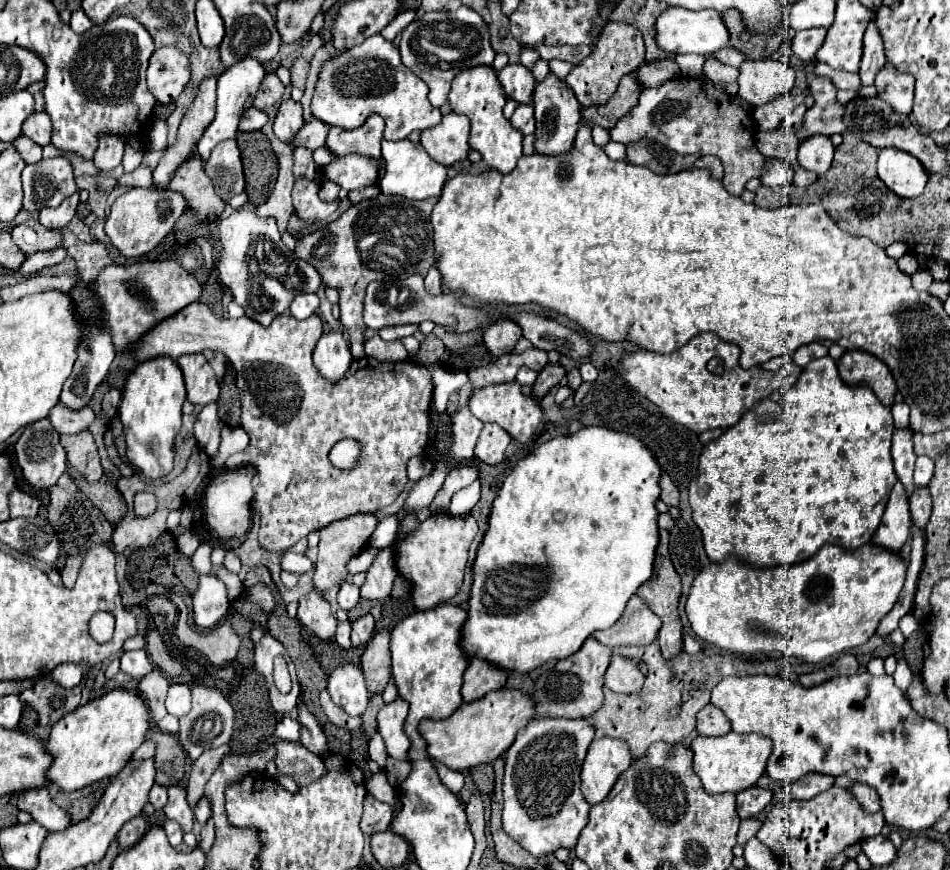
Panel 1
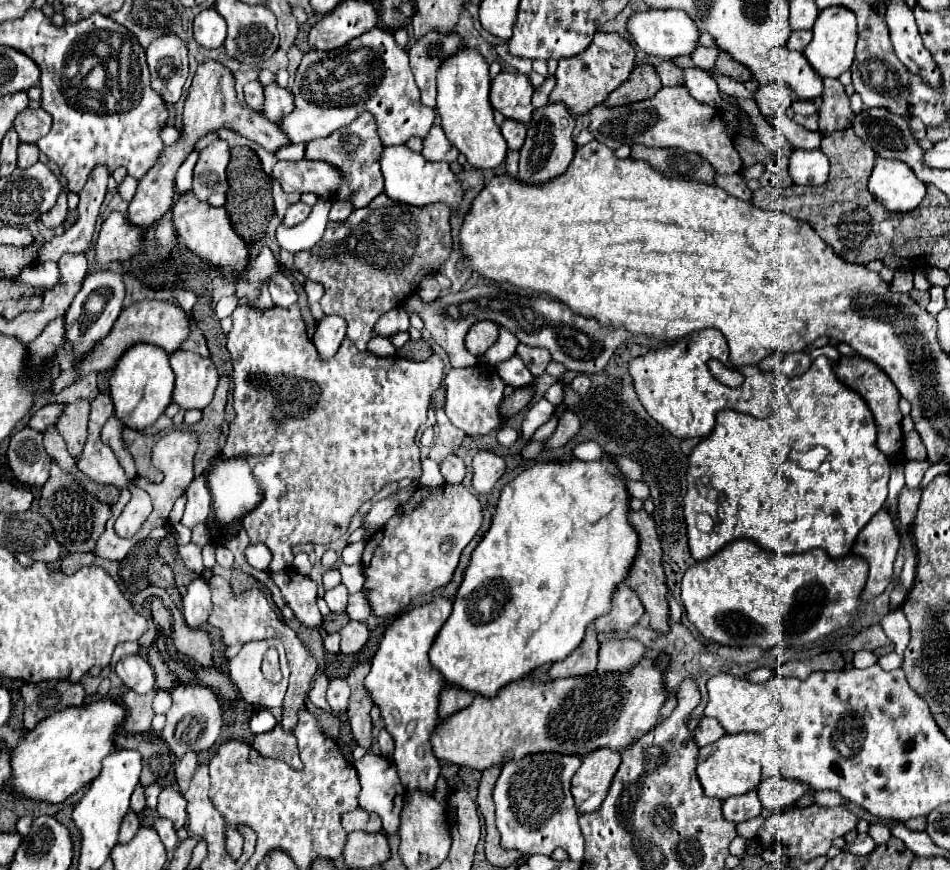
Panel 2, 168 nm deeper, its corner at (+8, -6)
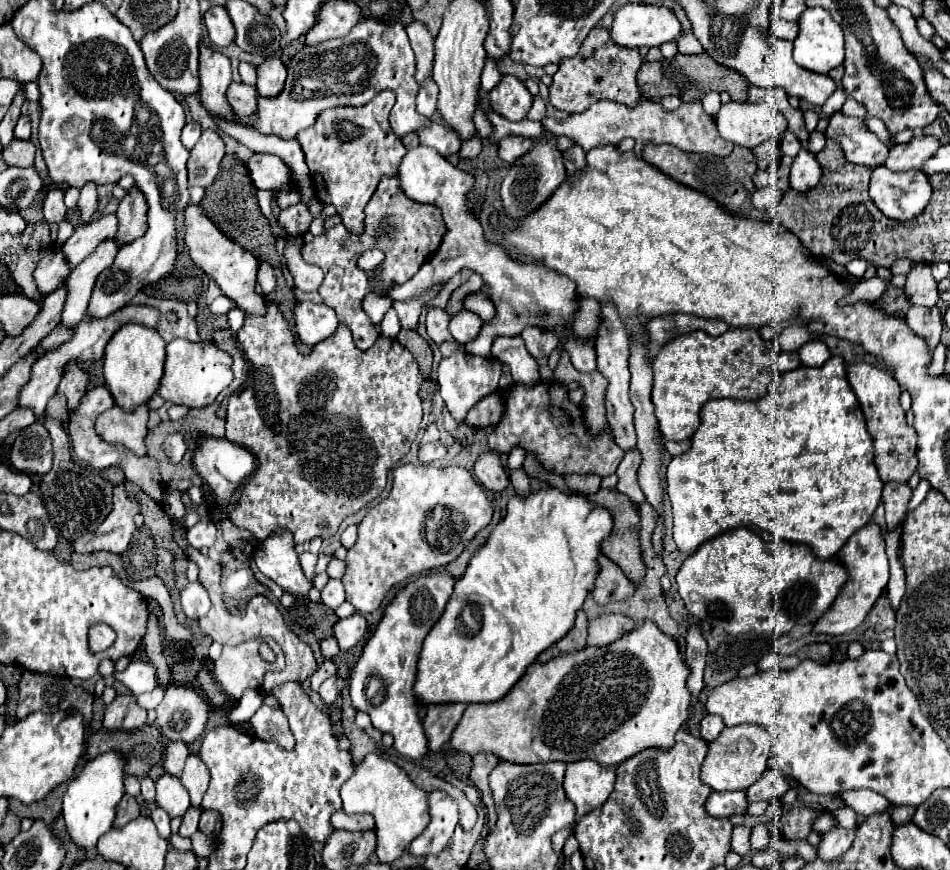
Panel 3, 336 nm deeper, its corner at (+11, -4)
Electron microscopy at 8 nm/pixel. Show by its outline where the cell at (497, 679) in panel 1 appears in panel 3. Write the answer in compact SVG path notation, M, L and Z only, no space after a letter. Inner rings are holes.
M438 704L424 712L422 726L428 738L428 748L432 752L438 752L450 740L456 724L464 714L464 708L464 704Z

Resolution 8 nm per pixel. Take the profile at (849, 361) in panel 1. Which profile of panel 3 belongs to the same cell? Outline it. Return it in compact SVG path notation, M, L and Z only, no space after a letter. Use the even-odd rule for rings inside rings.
M850 364L848 366L848 382L862 406L868 434L874 440L876 452L876 468L880 480L886 482L900 482L906 484L908 478L916 472L916 430L908 426L906 412L900 406L900 384L888 370L876 364Z

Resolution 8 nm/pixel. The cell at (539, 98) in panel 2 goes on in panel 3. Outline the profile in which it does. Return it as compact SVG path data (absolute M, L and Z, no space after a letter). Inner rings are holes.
M534 96L534 104L528 112L528 118L530 120L542 120L544 116L546 116L546 102L540 96Z

